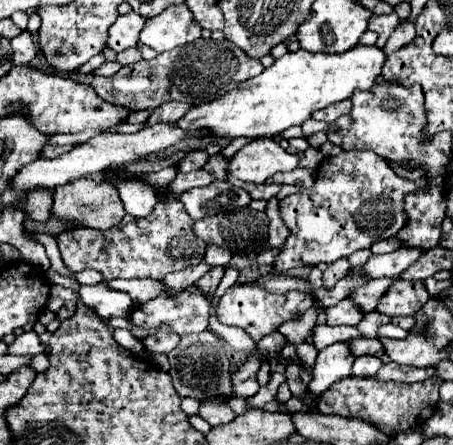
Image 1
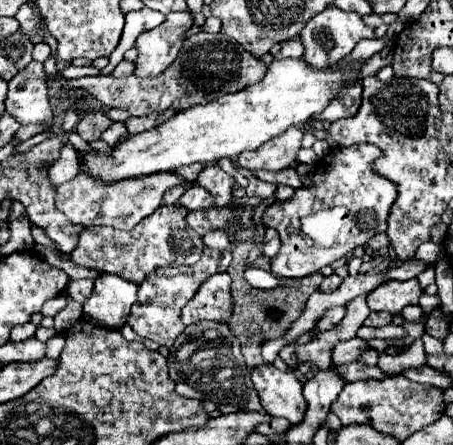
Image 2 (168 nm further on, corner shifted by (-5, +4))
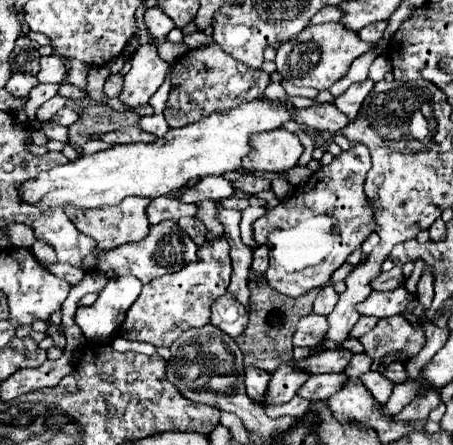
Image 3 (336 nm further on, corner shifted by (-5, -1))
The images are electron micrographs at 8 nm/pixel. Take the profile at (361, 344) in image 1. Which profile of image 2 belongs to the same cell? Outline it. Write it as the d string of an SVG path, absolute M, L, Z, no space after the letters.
M354 337L354 339L350 339L350 341L342 341L342 343L338 343L336 347L334 347L334 351L332 351L332 363L334 365L344 365L344 363L352 363L352 361L358 361L358 357L362 355L362 351L366 351L366 349L370 349L368 347L368 343L364 341L364 339L360 339L360 337Z

